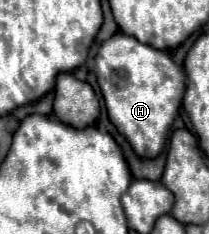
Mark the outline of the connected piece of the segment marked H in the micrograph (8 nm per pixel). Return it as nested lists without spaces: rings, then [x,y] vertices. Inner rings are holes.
[[[115,33],[103,41],[95,57],[95,75],[103,93],[107,113],[117,131],[145,159],[157,157],[167,141],[169,127],[177,115],[185,93],[185,73],[173,63],[169,53],[153,49],[131,35]]]

